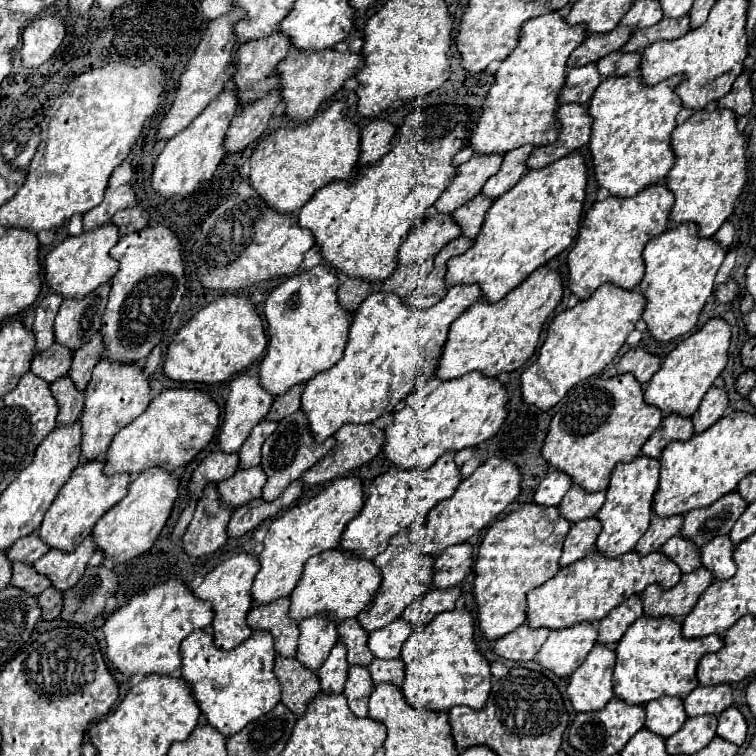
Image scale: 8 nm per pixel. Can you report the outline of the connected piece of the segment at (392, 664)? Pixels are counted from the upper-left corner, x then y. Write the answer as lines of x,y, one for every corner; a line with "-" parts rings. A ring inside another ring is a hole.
374,659
368,665
368,671
372,675
374,685
378,685
378,683
394,683
396,687
400,687
400,683
404,681
404,663
400,663
400,659
392,659
392,661

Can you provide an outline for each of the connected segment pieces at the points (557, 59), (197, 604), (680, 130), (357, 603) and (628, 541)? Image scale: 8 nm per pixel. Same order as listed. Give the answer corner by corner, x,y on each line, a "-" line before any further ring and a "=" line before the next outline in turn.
548,13
548,15
542,15
542,17
536,17
536,19
522,23
518,45
500,63
500,67
494,75
494,83
488,89
488,95
482,103
482,113
478,117
478,123
470,133
468,147
472,147
476,155
506,153
506,151
522,147
522,145
542,147
542,145
552,145
556,141
560,125
554,123
554,113
558,109
560,85
564,85
566,61
568,61
570,53
584,41
584,37
586,37
584,25
568,25
558,13
=
168,581
148,589
112,613
102,631
106,639
106,659
122,675
172,675
180,667
180,643
194,631
212,623
212,609
196,599
182,581
=
728,109
708,111
694,111
690,119
672,131
670,137
672,151
674,151
674,165
666,177
666,187
674,193
674,207
670,211
670,221
680,223
694,223
698,227
700,237
712,237
720,225
732,215
734,203
746,185
746,155
744,155
744,133
736,129
736,115
=
340,549
324,551
316,557
310,557
304,563
302,577
294,587
294,591
290,593
288,615
294,621
302,621
306,617
326,613
328,617
332,615
330,619
340,623
344,619
356,617
372,601
372,595
378,591
378,585
380,585
380,573
376,571
376,567
372,567
372,561
348,557
348,553
=
638,455
630,463
620,463
614,467
610,477
610,487
606,491
606,503
596,513
596,519
602,523
602,531
596,539
596,551
614,559
628,551
634,551
638,539
646,533
652,519
652,497
658,487
658,459
648,459

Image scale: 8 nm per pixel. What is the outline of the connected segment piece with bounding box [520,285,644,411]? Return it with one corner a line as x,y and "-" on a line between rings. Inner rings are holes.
604,285
598,287
590,299
556,315
536,361
526,367
520,377
522,401
540,411
550,411
576,383
602,371
638,323
640,307
644,307
644,299
640,299
636,291
620,291
620,287

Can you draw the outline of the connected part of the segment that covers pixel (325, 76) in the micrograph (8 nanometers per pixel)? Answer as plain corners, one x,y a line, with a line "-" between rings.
290,51
290,55
276,67
276,75
280,77
280,95
286,103
286,117
292,121
308,121
316,115
324,101
344,85
346,79
354,77
354,73
364,65
362,55
358,53
338,53
338,51
316,51
316,55
304,55
300,51

